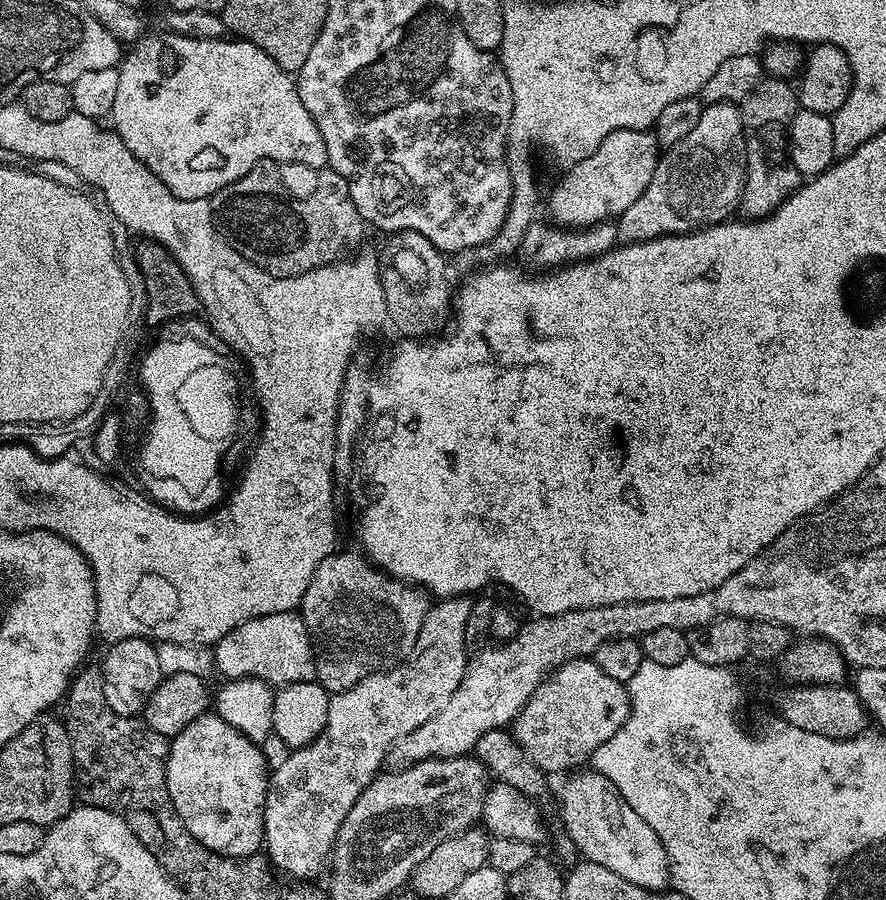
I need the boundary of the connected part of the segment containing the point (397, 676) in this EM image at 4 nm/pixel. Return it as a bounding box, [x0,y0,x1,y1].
[264,598,472,880]

